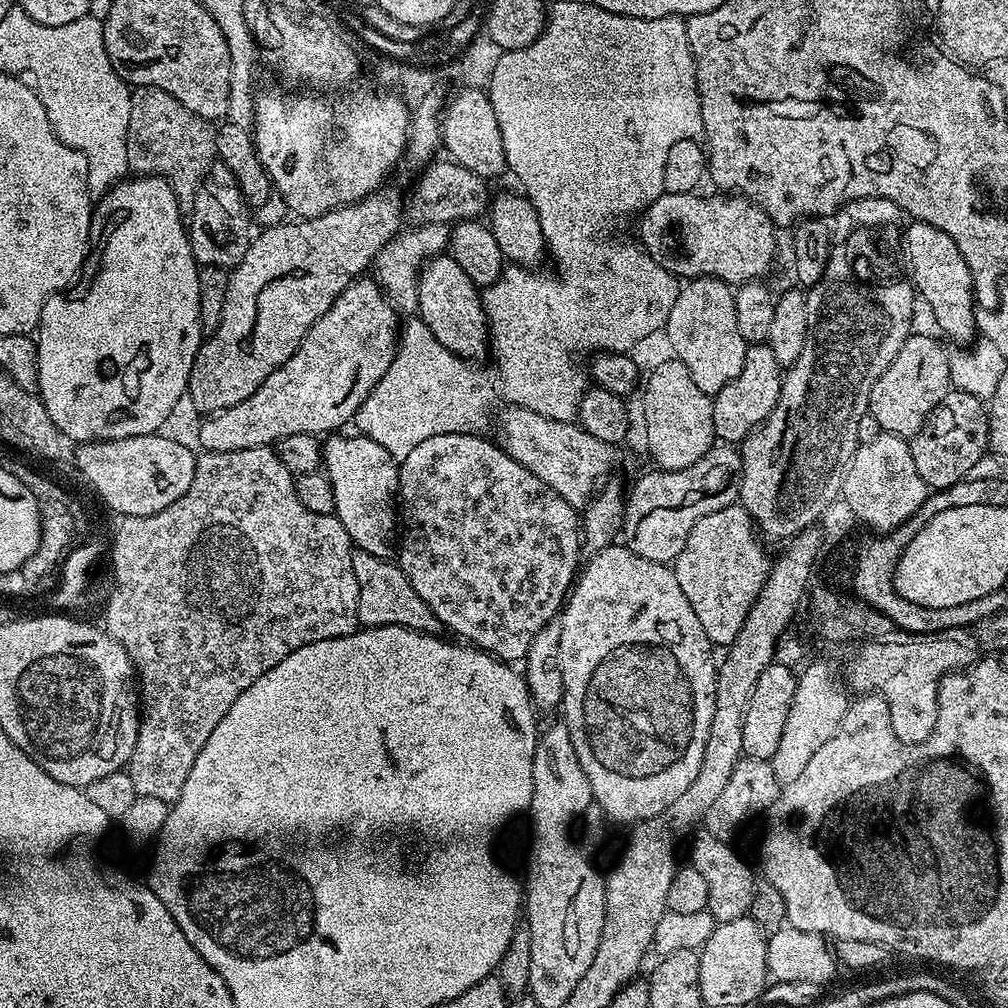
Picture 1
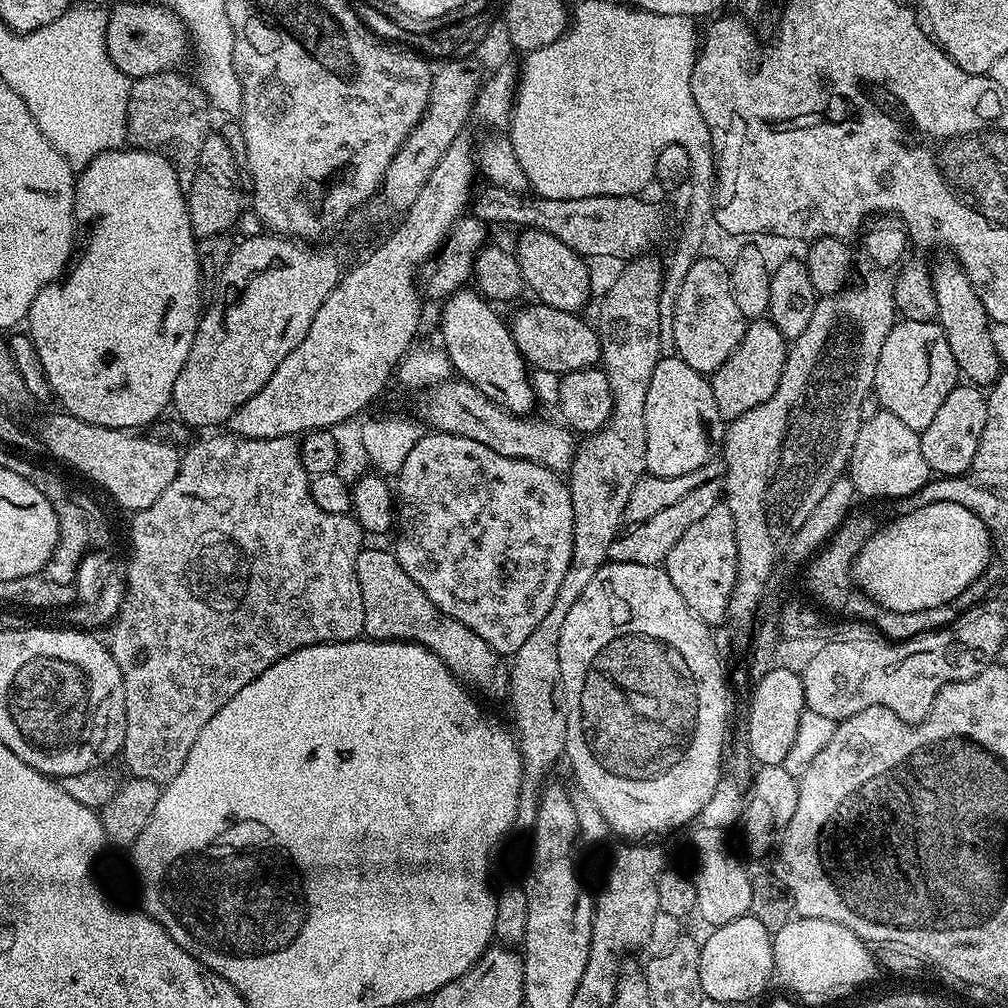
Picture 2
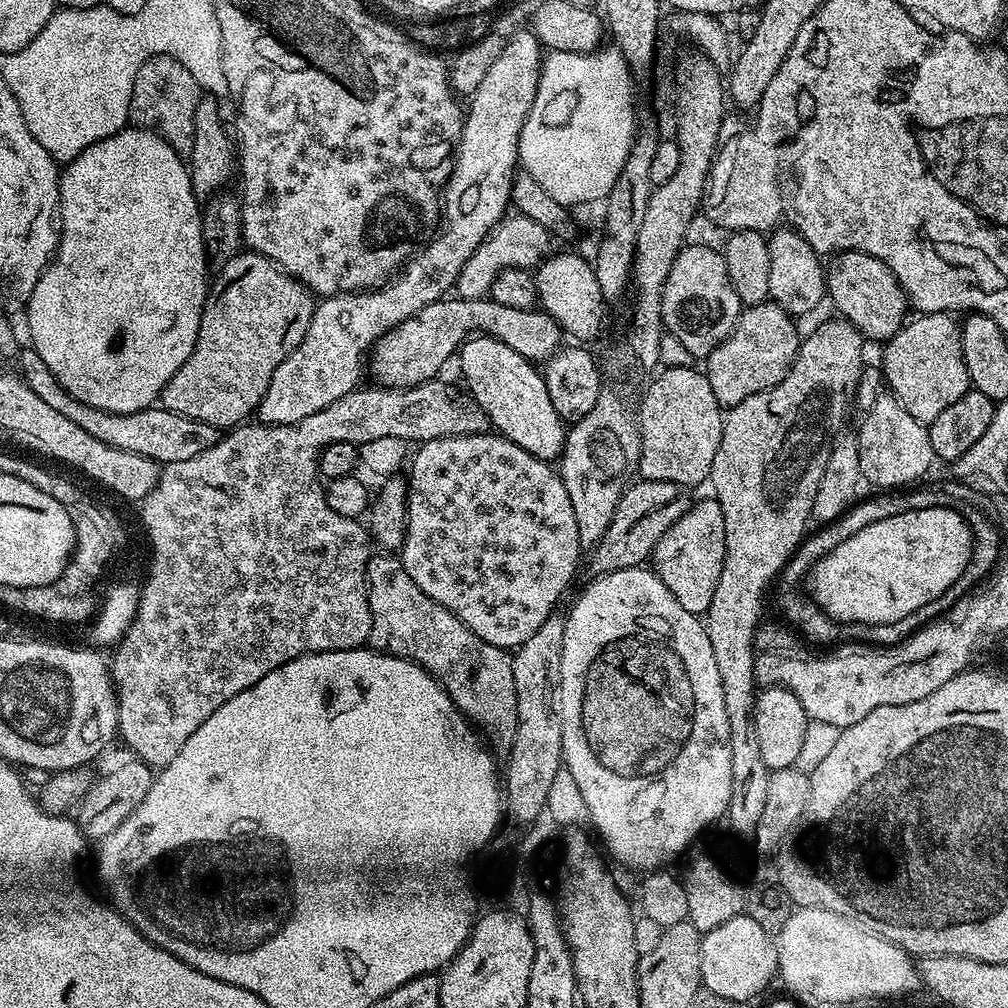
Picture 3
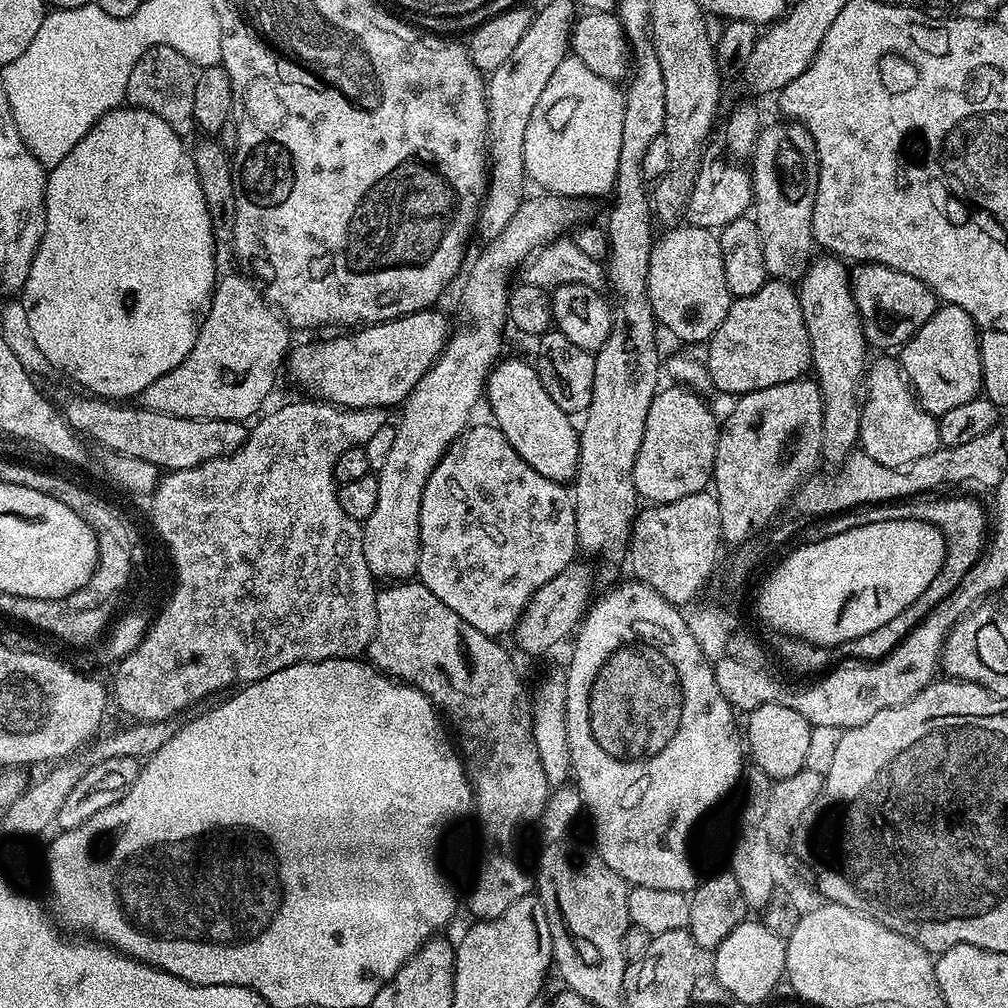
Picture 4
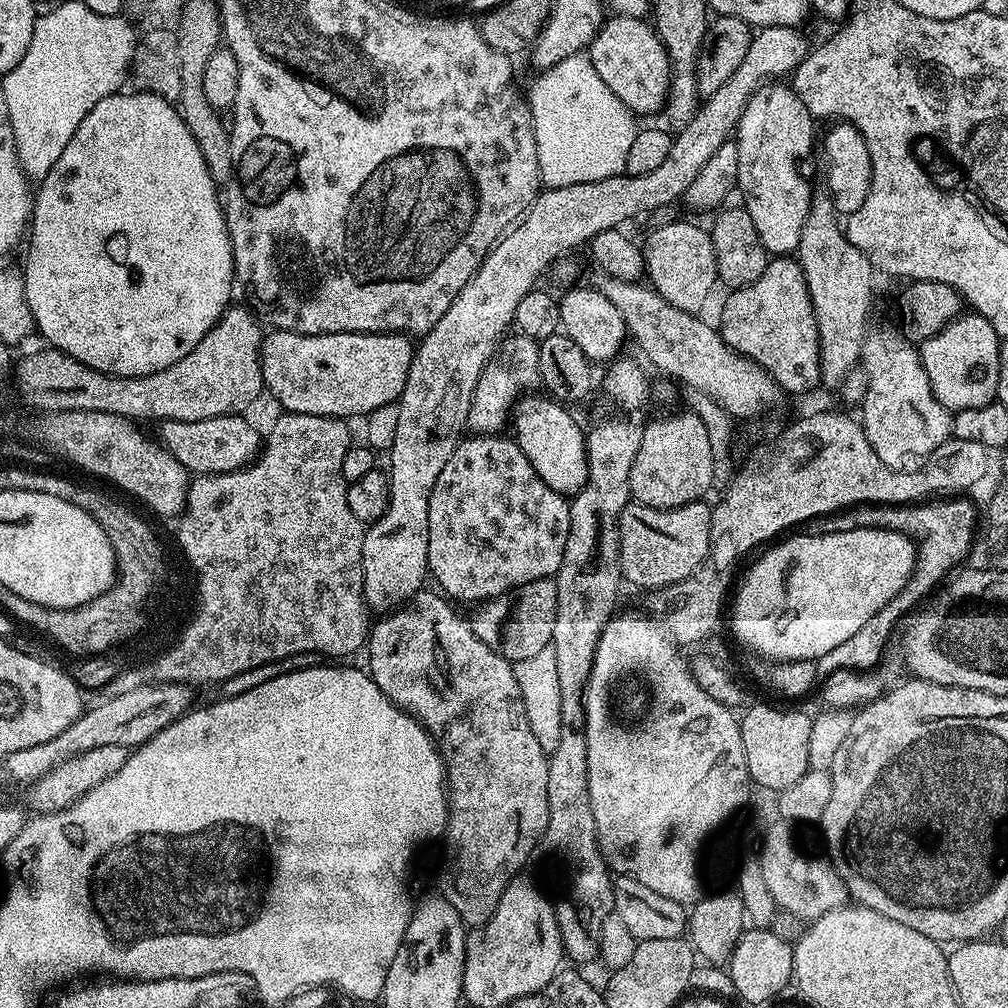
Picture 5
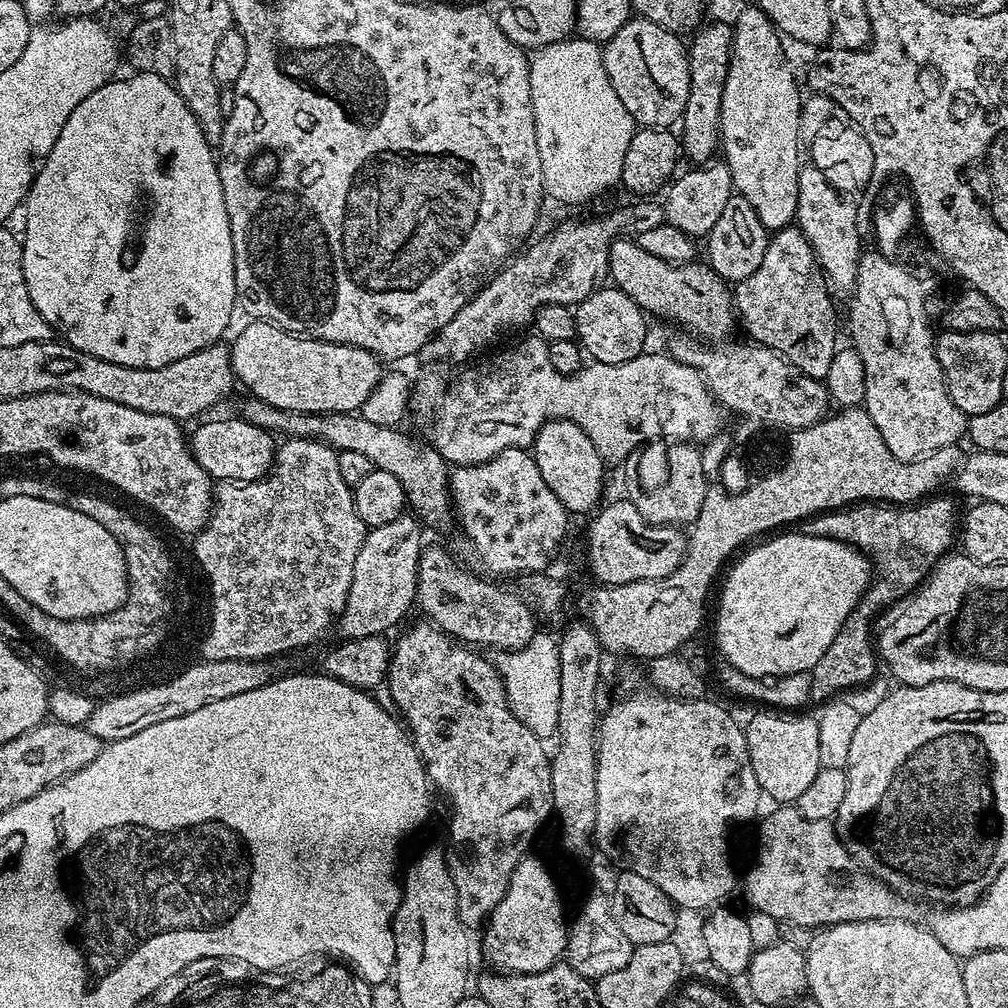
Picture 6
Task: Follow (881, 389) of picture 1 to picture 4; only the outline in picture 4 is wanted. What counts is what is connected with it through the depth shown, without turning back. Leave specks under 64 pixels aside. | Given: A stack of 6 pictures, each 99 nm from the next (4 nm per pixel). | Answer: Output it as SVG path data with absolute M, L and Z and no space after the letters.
M941 303L930 322L899 349L898 359L921 408L931 416L938 418L946 414L946 410L954 410L954 406L962 406L962 402L970 402L981 395L984 383L978 325L962 306Z

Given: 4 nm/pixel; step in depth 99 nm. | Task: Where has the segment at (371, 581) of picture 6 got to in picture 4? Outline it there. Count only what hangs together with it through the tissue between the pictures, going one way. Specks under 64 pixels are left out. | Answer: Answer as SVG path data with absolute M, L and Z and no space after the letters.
M484 272L482 278L476 276L476 280L490 286L459 289L461 324L457 328L455 325L440 357L404 399L404 417L396 432L391 433L390 450L378 465L378 503L374 506L374 514L363 521L362 527L366 566L370 566L373 577L380 582L408 582L416 576L422 490L426 490L426 482L444 451L469 427L472 411L485 395L488 375L502 356L500 347L504 344L504 328L508 324L510 284L502 284L502 288L492 286L496 280L488 276L488 272Z

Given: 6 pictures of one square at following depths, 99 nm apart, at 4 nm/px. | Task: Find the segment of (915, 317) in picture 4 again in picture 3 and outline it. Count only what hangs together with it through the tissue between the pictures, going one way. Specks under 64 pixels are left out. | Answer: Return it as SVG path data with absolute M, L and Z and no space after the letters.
M836 252L829 260L832 261L827 261L826 264L827 299L830 304L832 300L833 306L840 311L837 313L843 319L849 320L858 329L865 341L880 340L879 342L887 342L899 328L904 327L910 316L908 295L904 293L902 286L896 280L896 275L881 260L861 252Z

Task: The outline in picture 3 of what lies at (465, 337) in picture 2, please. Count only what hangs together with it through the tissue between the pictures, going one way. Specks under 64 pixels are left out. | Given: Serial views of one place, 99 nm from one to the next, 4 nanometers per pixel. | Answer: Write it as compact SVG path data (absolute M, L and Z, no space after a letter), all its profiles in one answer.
M473 334L464 341L458 353L459 360L460 372L464 375L465 382L468 383L467 391L488 415L489 425L499 435L522 446L522 450L534 454L538 459L555 461L564 449L566 424L561 420L558 410L554 410L554 402L550 402L550 394L546 390L546 382L541 369L533 361L522 358L522 354L510 350L510 346L506 346L506 342L483 334Z

